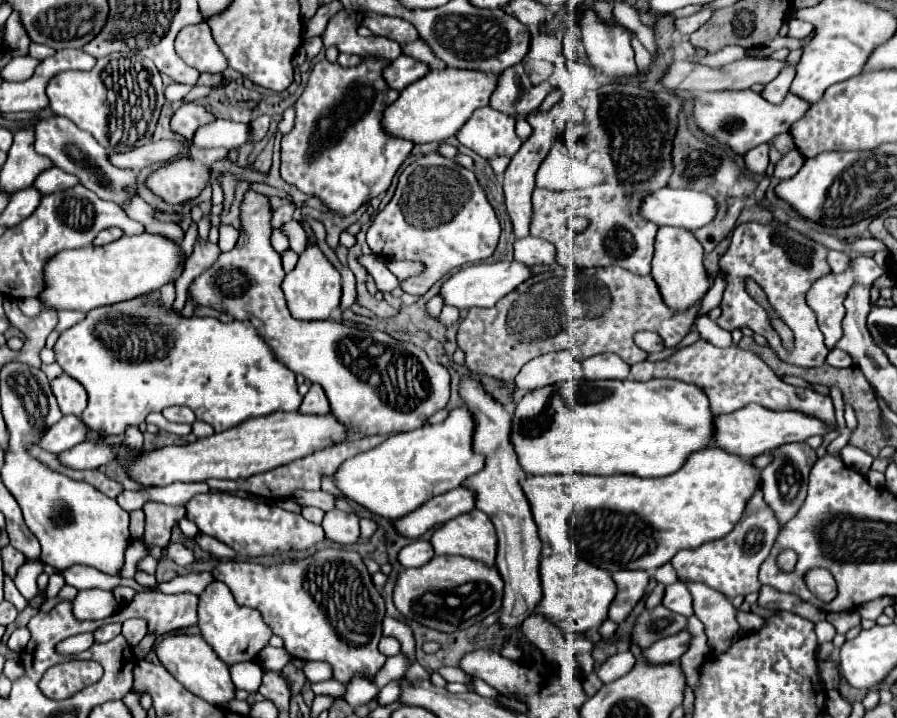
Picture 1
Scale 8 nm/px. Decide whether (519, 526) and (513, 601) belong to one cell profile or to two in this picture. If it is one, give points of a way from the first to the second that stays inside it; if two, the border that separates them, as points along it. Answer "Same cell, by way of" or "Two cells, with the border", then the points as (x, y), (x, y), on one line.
Same cell, by way of (514, 563)

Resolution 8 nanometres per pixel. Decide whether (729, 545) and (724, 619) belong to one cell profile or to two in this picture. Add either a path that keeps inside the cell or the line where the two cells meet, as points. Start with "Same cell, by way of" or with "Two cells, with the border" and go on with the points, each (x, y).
Two cells, with the border (679, 579), (704, 583), (706, 586), (714, 588), (714, 590), (721, 592), (724, 596), (731, 599)

